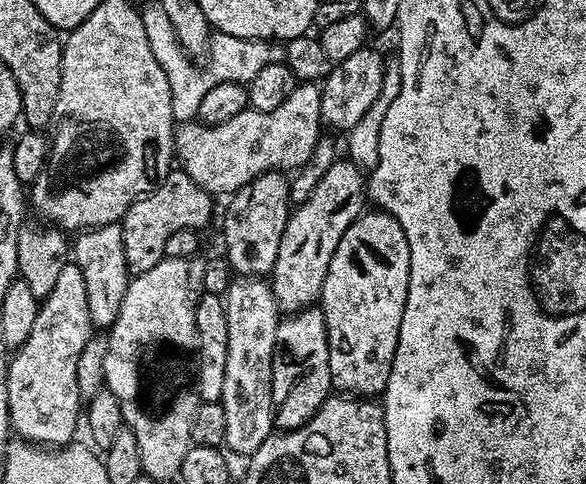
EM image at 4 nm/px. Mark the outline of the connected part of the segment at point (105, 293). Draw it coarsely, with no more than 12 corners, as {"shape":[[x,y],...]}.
{"shape":[[120,224],[76,234],[94,326],[112,326],[131,280]]}

